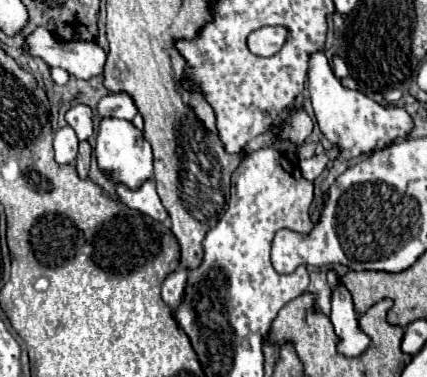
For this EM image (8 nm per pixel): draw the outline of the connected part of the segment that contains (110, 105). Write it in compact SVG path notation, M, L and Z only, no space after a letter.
M111 93L99 101L99 117L117 117L131 121L137 115L137 107L133 105L133 99L127 93Z

